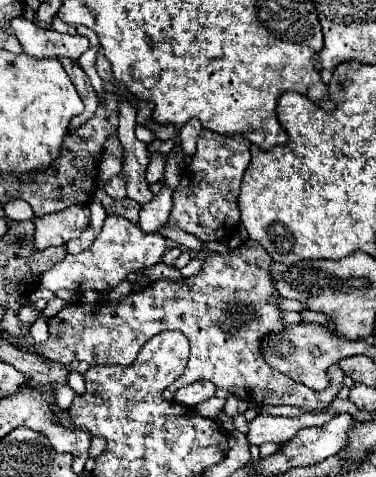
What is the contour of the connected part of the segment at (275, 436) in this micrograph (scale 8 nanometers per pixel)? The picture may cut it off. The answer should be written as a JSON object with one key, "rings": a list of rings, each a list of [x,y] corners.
{"rings":[[[258,414],[252,422],[248,422],[246,438],[250,444],[264,444],[264,442],[276,442],[286,444],[296,436],[296,432],[310,428],[310,426],[322,426],[330,420],[330,414],[302,414],[298,418],[284,418],[284,416],[266,416]]]}

